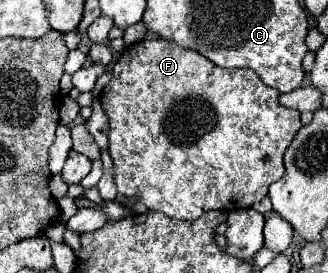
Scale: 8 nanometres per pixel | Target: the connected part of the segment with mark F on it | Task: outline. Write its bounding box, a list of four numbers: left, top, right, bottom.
[99,38,303,220]

